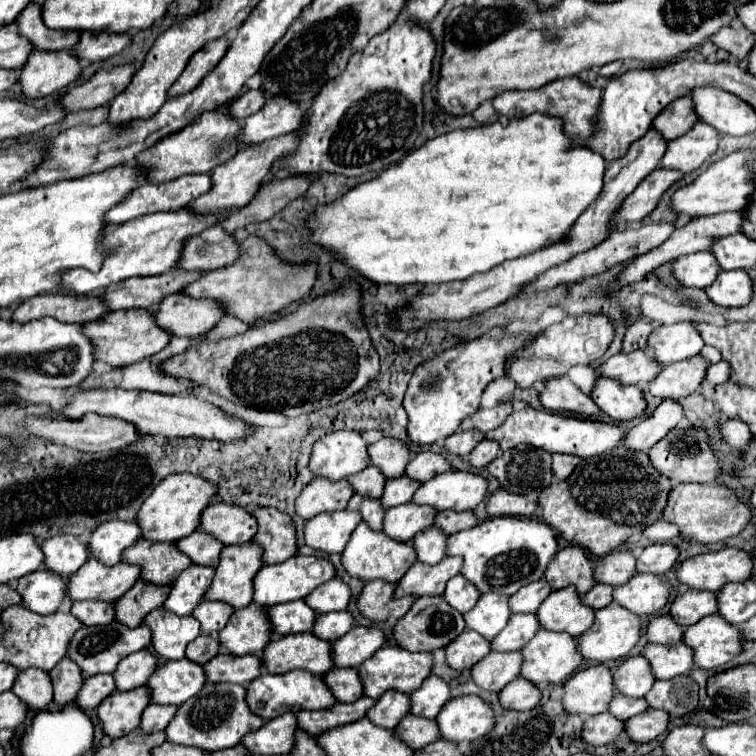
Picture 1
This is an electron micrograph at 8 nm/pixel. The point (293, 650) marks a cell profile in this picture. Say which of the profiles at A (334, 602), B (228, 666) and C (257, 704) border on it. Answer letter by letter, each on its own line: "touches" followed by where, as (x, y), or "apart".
A: apart
B: touches (261, 663)
C: touches (293, 670)

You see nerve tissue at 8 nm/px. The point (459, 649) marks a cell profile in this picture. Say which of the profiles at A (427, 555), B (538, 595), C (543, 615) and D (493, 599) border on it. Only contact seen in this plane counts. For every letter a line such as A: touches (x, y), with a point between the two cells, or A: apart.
A: apart
B: apart
C: apart
D: touches (478, 633)

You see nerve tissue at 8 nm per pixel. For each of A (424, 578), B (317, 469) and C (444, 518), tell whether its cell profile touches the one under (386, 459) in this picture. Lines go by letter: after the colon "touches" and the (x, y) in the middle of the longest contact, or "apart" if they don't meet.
A: apart
B: touches (368, 454)
C: apart

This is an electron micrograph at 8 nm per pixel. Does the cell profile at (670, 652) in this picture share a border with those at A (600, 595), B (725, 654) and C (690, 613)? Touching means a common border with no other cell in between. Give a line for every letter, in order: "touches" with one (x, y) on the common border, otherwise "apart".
A: apart
B: touches (692, 653)
C: apart

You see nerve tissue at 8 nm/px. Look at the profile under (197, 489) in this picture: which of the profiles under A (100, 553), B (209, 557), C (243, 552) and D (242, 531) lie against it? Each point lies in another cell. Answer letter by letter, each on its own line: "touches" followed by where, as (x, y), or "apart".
A: touches (138, 528)
B: touches (186, 536)
C: apart
D: touches (200, 514)

